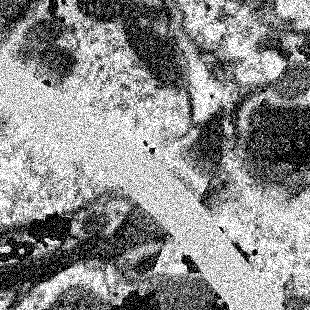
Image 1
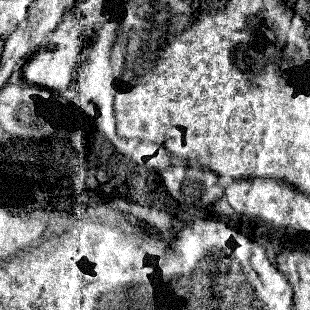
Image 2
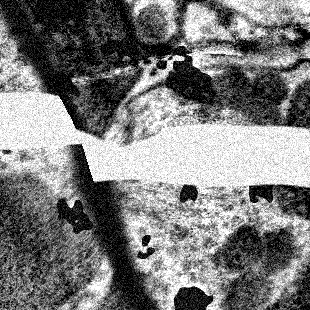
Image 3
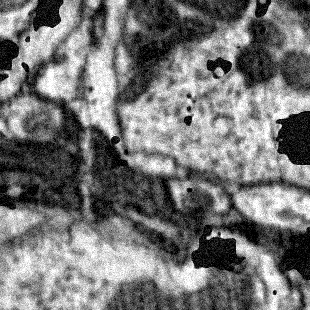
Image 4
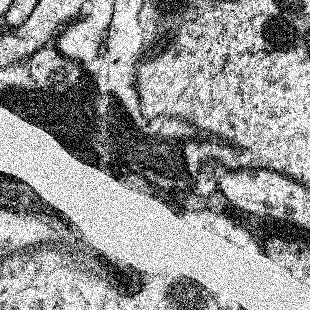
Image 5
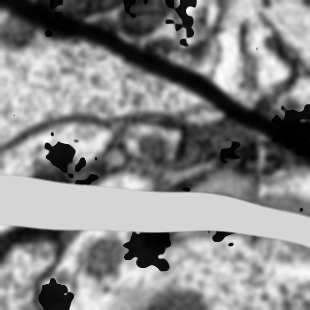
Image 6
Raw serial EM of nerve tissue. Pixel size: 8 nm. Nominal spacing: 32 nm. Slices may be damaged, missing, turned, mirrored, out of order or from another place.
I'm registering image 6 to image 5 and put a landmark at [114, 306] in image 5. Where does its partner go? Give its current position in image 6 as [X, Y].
[176, 254]

